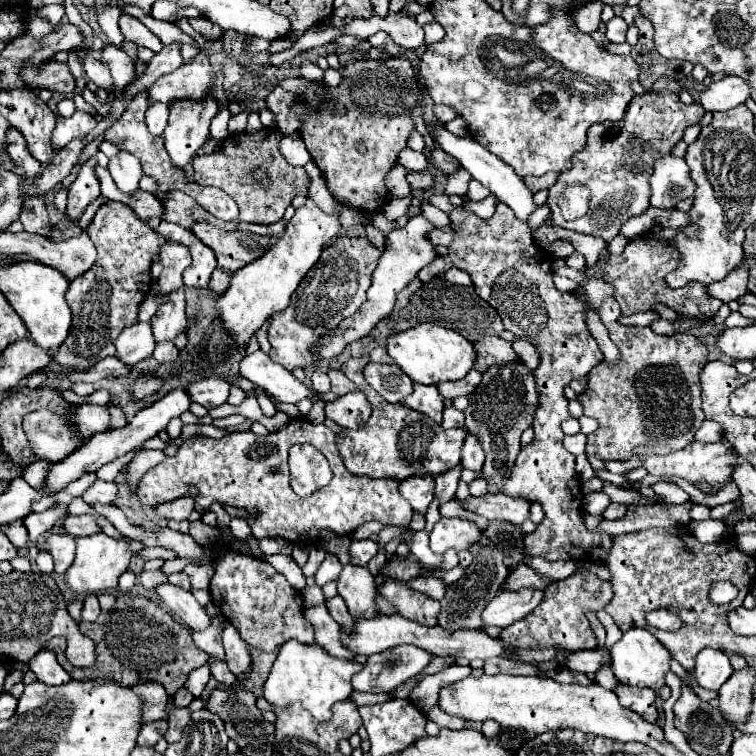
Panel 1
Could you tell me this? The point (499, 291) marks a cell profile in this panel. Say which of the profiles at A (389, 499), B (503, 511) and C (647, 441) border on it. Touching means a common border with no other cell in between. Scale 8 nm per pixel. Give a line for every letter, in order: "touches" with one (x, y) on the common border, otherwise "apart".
A: apart
B: touches (516, 496)
C: touches (594, 365)

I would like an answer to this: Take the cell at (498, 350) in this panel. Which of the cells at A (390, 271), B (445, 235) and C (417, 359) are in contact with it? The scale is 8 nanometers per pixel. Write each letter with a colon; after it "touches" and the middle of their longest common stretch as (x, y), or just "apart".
A: apart
B: apart
C: touches (476, 354)

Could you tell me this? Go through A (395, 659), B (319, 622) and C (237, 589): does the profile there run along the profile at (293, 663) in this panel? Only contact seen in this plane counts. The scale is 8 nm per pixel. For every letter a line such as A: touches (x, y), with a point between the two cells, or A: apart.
A: touches (353, 675)
B: touches (330, 654)
C: touches (297, 641)

